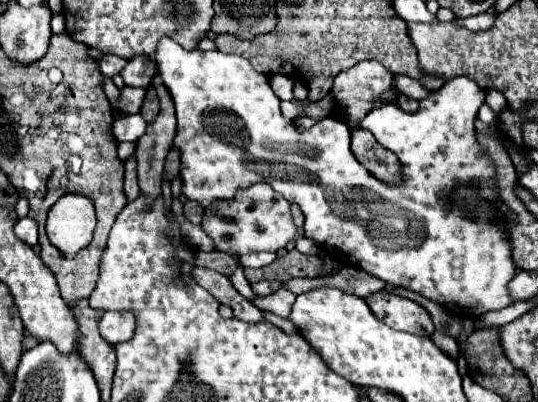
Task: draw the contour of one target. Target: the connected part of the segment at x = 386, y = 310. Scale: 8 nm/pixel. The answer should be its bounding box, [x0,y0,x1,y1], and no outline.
[366,291,434,335]

